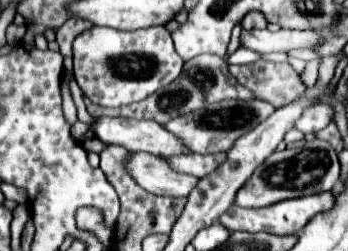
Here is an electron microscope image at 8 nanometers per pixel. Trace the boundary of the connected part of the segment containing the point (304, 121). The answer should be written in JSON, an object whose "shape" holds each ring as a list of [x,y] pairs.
{"shape":[[[314,104],[304,110],[304,114],[294,122],[294,128],[304,134],[316,134],[332,120],[332,110],[326,104]]]}

